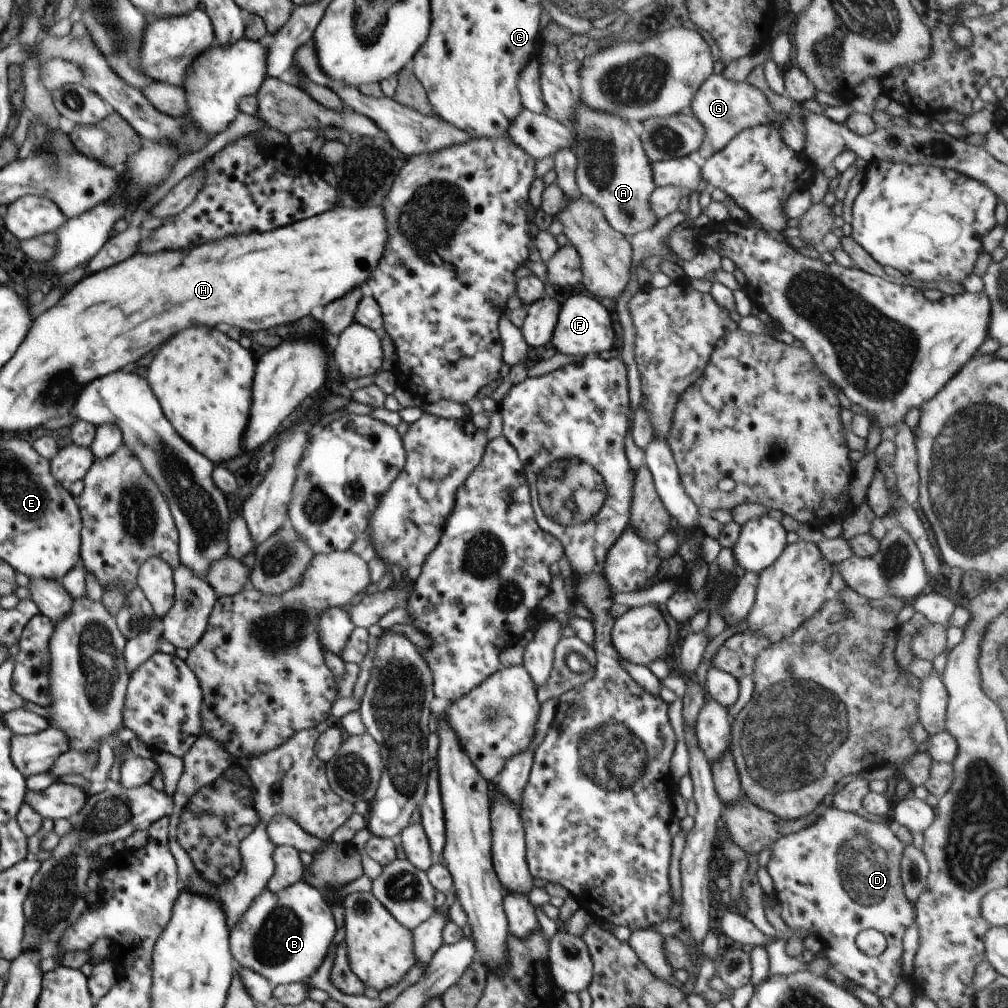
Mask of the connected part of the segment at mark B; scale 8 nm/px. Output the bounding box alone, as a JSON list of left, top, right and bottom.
[229,880,337,986]

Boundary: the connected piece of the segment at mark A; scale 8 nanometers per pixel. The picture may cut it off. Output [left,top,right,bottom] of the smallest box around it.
[570,102,659,240]

